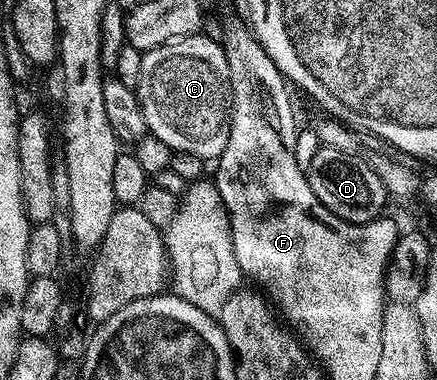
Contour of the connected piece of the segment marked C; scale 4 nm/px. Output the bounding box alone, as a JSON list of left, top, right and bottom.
[136,33,230,160]

